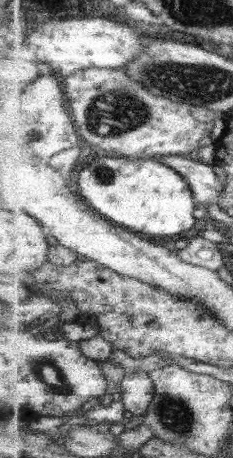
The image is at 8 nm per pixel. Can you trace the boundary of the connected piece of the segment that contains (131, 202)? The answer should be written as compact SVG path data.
M99 157L87 169L79 169L79 175L74 177L73 183L79 191L78 194L89 205L92 205L97 213L104 215L109 221L117 223L118 226L127 227L129 231L171 237L171 235L179 235L183 231L193 229L197 223L193 213L199 205L193 196L191 186L180 173L161 161L145 161L145 159L133 161L133 159L125 159L125 157Z

